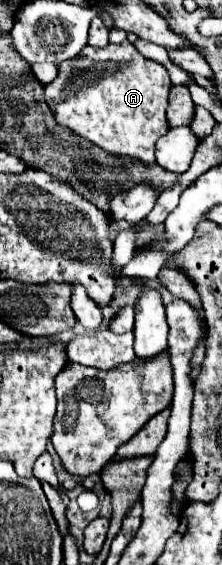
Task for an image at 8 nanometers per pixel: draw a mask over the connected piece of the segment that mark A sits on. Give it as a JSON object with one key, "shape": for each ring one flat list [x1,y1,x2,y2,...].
{"shape":[[109,43,103,49,87,45,79,57,59,65,57,77,45,85,45,103,59,125,89,139,105,153,153,163,155,143,169,131,165,115,169,89,167,69,153,59,145,59,133,43]]}

